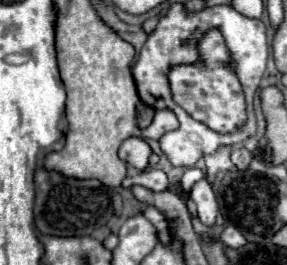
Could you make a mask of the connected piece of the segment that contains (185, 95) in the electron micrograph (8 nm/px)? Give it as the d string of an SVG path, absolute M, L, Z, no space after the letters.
M210 28L196 44L196 50L198 50L198 60L194 64L178 64L166 72L172 98L194 120L206 124L214 132L220 134L236 132L246 124L246 98L242 84L236 76L236 66L232 62L232 56L224 44L224 36L220 36L218 28Z

